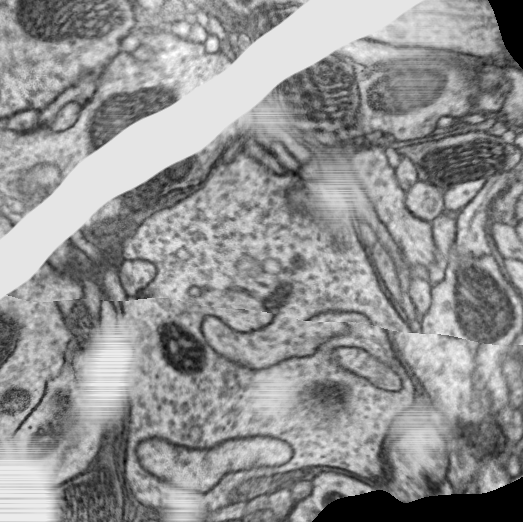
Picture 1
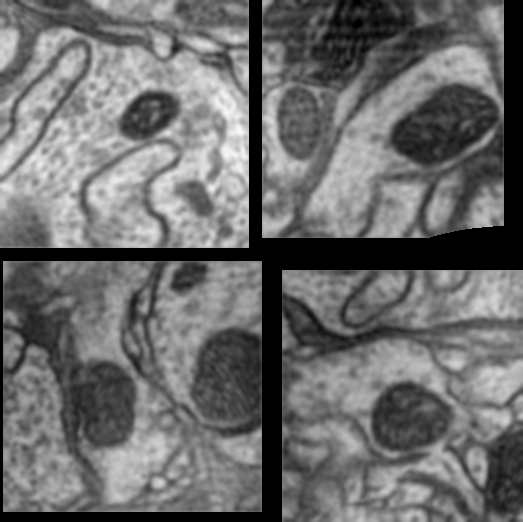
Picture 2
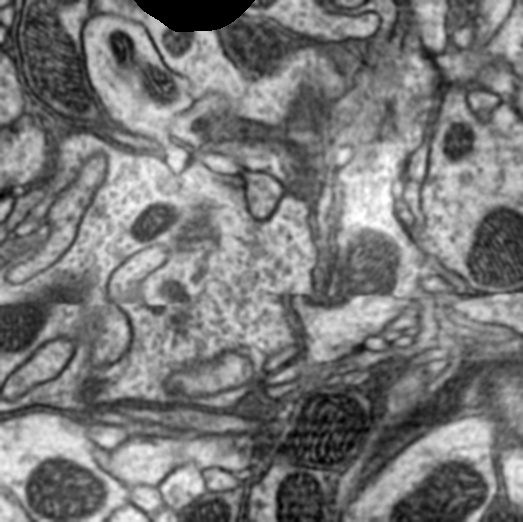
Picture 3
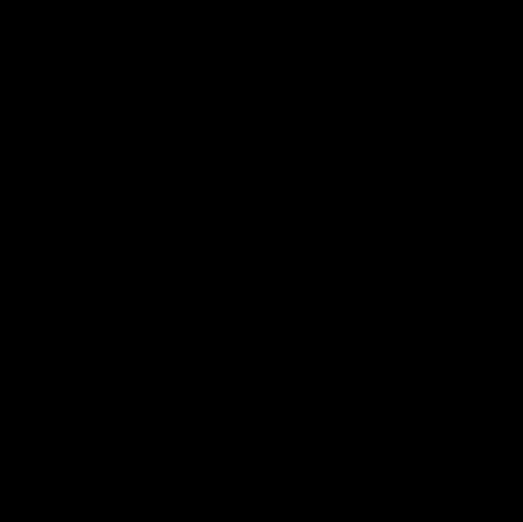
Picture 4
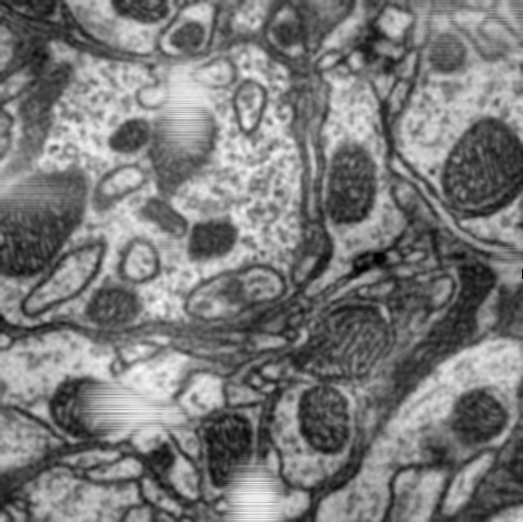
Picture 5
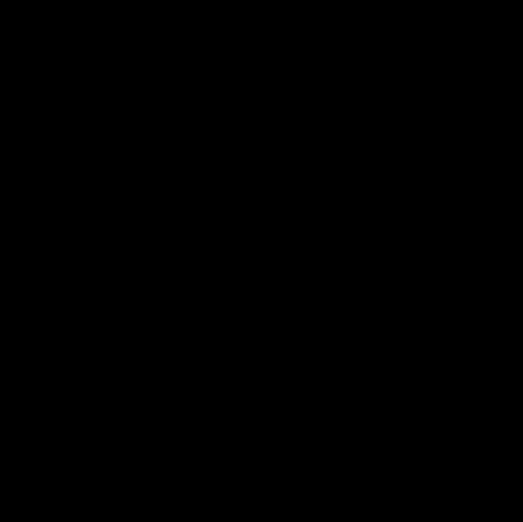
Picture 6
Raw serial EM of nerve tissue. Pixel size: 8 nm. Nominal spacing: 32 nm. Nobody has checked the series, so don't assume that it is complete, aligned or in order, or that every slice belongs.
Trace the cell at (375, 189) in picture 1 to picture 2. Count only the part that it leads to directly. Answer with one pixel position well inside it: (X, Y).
(499, 382)

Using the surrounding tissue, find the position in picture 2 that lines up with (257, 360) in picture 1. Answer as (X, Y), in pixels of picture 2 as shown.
(101, 187)

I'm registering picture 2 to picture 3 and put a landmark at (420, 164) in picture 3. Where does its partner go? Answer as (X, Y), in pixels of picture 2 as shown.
(146, 300)

